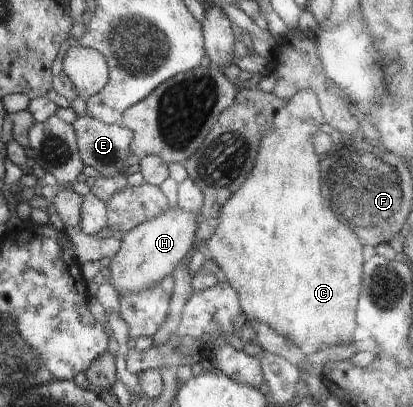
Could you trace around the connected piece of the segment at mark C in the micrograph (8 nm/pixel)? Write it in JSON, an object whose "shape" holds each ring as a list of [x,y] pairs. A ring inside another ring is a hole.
{"shape":[[[313,89],[301,90],[297,92],[283,108],[276,110],[273,120],[273,132],[267,134],[261,140],[261,150],[257,156],[257,164],[253,168],[253,174],[247,178],[247,182],[229,197],[229,200],[221,206],[220,214],[214,222],[216,228],[213,235],[207,239],[202,246],[207,251],[207,257],[212,259],[221,270],[221,276],[229,282],[231,286],[235,286],[235,290],[241,296],[241,308],[247,316],[247,320],[255,320],[255,322],[263,322],[267,326],[271,326],[277,334],[289,338],[289,342],[298,347],[302,352],[319,351],[321,346],[329,347],[333,345],[347,345],[354,342],[355,328],[355,308],[357,308],[357,298],[359,298],[359,290],[361,290],[361,264],[363,264],[363,256],[361,256],[361,244],[357,240],[357,236],[343,226],[337,216],[331,212],[331,208],[327,204],[323,204],[323,196],[321,196],[321,186],[319,186],[319,156],[313,152],[311,146],[311,134],[315,130],[319,130],[325,120],[321,112],[321,106],[315,91]]]}

